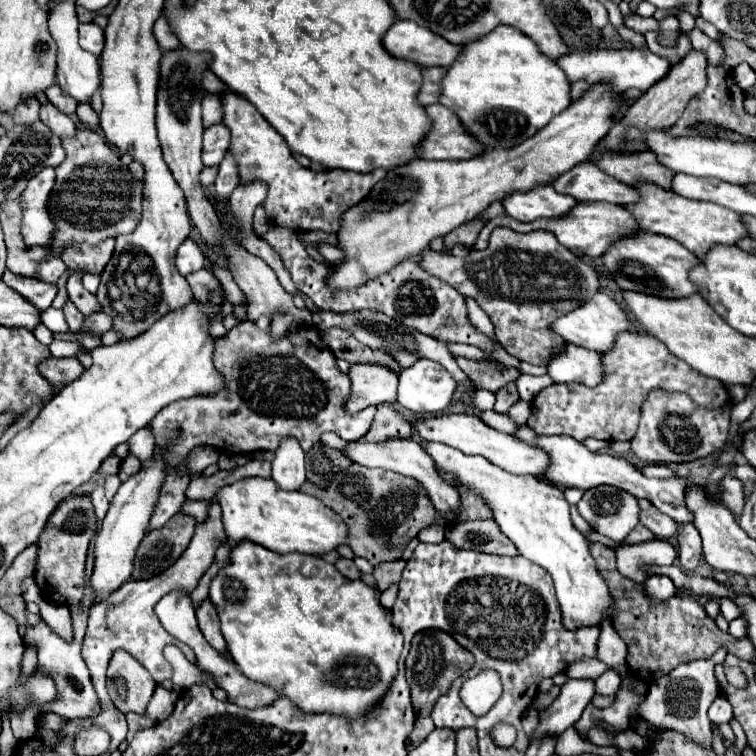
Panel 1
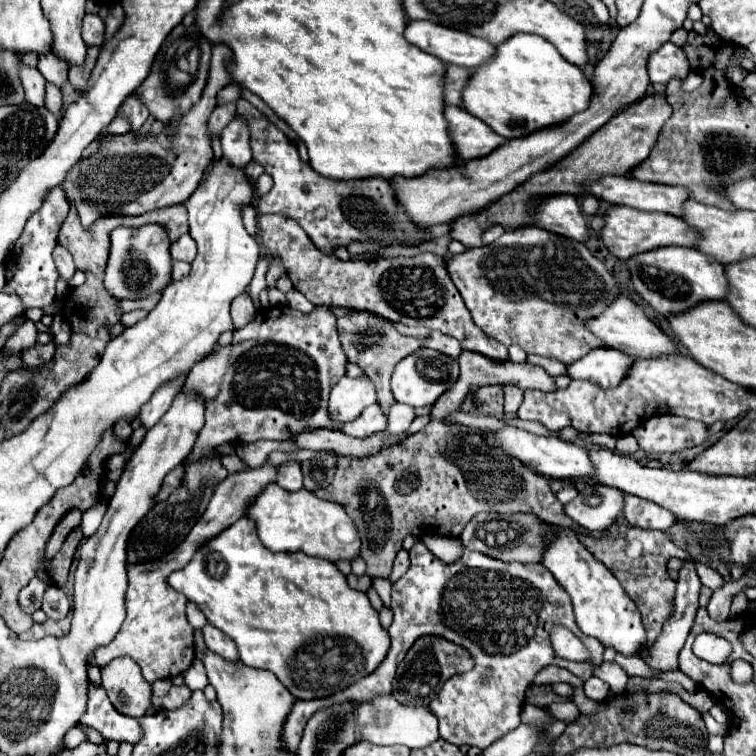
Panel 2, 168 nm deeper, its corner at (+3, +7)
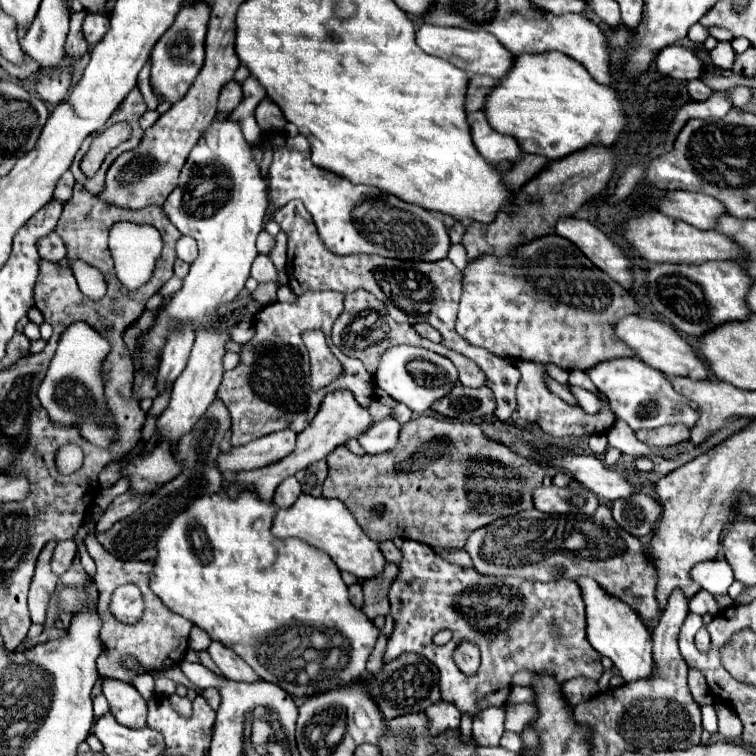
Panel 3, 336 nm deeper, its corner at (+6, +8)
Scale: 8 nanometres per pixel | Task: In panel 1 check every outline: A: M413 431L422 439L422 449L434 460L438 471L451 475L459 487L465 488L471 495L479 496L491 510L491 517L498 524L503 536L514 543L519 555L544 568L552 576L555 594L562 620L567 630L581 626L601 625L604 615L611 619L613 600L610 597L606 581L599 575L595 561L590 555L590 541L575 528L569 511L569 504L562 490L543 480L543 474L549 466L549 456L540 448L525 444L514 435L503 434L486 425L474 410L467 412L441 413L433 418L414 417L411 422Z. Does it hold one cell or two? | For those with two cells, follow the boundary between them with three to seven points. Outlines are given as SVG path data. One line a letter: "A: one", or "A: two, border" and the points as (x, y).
A: two, border (424, 441), (440, 441), (463, 453), (482, 455), (511, 473), (532, 473), (542, 478)

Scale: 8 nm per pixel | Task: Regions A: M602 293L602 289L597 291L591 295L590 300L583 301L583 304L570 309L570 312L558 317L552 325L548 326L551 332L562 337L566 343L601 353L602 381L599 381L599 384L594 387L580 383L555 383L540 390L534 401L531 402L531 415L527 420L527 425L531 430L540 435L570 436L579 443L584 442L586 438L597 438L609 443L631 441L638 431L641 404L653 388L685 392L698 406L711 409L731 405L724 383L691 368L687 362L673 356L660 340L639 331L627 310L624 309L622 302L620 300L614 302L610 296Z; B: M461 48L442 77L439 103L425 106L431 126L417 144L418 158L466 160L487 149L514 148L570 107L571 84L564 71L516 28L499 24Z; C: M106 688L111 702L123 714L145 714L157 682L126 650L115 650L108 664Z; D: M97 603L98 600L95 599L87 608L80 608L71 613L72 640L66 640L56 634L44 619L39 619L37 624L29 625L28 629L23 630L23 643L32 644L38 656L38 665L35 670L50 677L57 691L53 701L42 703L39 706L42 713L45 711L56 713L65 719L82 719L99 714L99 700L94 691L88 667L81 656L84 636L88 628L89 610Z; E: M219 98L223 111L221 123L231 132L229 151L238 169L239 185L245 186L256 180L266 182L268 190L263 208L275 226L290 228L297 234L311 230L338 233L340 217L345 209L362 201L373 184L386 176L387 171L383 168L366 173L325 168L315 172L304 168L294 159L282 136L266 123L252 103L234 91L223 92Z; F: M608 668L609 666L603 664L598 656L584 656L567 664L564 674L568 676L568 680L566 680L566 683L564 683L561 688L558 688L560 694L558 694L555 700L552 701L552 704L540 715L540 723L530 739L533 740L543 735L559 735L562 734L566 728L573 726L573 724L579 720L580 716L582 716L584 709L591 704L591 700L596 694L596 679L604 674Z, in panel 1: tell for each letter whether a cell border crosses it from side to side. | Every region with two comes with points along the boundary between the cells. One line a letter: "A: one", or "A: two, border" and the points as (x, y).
A: two, border (637, 330), (620, 331), (612, 340), (610, 347), (601, 353)
B: two, border (438, 103), (447, 107), (457, 118), (462, 128), (486, 149)
C: one
D: one
E: one
F: two, border (568, 679), (587, 677), (595, 680)

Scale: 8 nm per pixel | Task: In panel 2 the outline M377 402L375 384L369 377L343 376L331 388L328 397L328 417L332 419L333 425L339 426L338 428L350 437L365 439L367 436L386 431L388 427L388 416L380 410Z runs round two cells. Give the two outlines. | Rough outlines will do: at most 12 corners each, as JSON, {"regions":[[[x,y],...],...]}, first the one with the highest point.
{"regions":[[[343,376],[331,388],[328,417],[347,424],[377,402],[369,377]],[[376,403],[357,419],[339,425],[350,437],[365,439],[386,431],[388,416]]]}

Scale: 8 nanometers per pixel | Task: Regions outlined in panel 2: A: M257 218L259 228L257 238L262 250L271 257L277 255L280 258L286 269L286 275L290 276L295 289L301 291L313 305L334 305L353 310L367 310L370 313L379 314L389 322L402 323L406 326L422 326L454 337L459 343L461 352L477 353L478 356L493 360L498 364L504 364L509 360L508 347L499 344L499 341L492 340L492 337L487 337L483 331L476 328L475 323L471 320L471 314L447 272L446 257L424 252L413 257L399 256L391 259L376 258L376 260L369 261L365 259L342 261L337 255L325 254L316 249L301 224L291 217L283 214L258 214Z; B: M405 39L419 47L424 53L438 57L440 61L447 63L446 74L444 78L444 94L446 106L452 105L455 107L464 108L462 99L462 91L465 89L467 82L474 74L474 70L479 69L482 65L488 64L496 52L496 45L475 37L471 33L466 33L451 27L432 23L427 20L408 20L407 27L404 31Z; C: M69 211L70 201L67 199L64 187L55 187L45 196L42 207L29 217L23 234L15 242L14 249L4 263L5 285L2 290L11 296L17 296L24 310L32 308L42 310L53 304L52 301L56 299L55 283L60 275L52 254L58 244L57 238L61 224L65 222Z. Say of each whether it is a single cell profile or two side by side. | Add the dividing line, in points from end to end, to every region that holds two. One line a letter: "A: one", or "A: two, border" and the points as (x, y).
A: one
B: two, border (447, 65), (449, 63), (459, 64), (473, 70)
C: one

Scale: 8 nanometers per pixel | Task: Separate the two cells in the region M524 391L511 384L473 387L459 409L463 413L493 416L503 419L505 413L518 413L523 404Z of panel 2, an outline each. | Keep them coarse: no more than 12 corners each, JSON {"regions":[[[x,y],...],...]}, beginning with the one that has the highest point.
{"regions":[[[502,384],[473,387],[459,409],[503,419]],[[511,384],[504,389],[504,412],[518,413],[524,391]]]}

